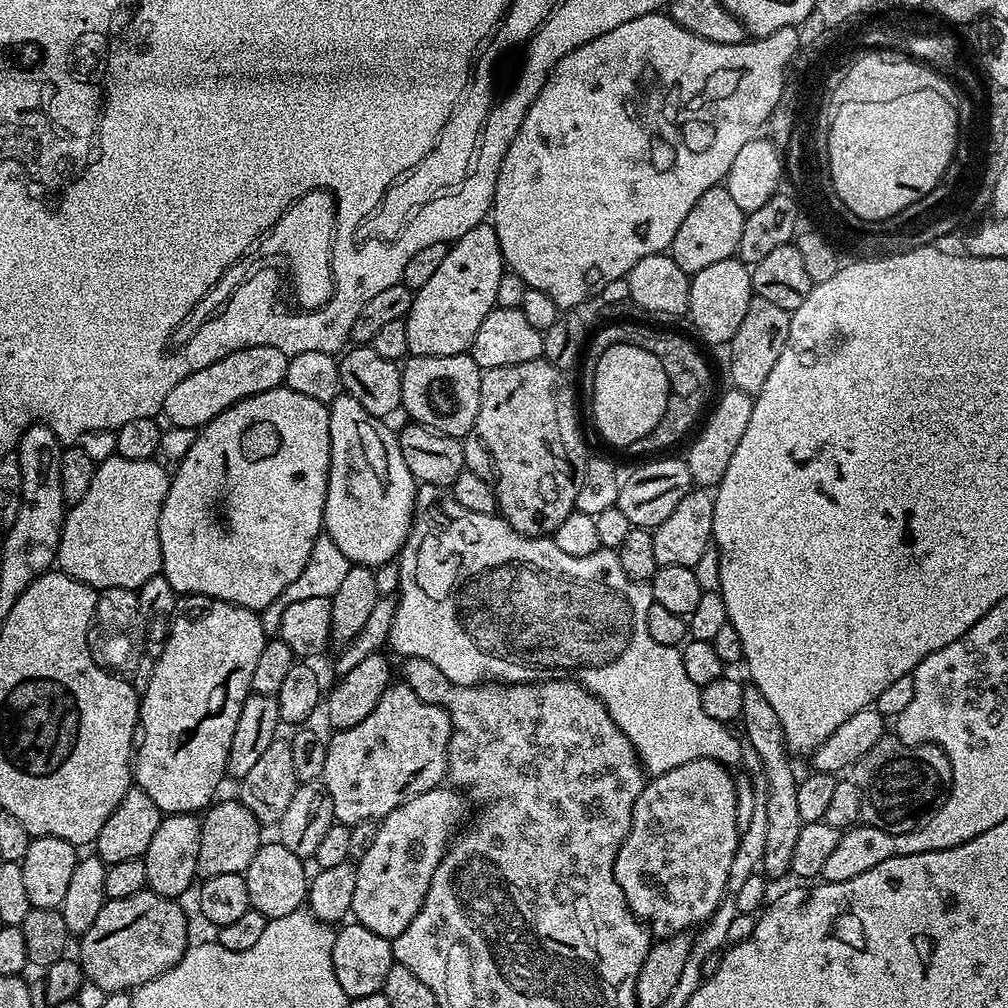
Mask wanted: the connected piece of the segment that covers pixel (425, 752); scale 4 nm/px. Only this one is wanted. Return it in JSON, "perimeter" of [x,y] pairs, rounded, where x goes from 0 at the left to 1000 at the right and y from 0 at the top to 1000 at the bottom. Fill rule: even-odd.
{"perimeter":[[[400,677],[386,678],[379,692],[375,692],[375,700],[371,700],[355,720],[338,722],[328,728],[319,777],[331,796],[331,808],[338,817],[348,819],[364,813],[377,815],[407,792],[438,781],[444,765],[444,737],[448,731],[444,706],[433,698],[419,696],[419,692],[415,692],[415,688]]]}

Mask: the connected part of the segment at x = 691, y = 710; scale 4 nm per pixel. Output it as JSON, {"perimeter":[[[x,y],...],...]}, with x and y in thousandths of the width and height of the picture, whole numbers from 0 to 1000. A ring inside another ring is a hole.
{"perimeter":[[[418,479],[413,486],[412,507],[409,509],[409,523],[405,535],[395,551],[397,558],[397,587],[393,597],[391,617],[387,621],[384,642],[390,643],[397,653],[414,651],[423,653],[423,657],[431,657],[448,679],[466,681],[480,676],[507,677],[518,679],[521,677],[535,677],[538,675],[570,675],[578,683],[588,687],[599,697],[605,712],[625,732],[629,744],[633,748],[639,765],[644,771],[661,768],[661,764],[669,764],[669,760],[678,760],[681,756],[689,754],[710,754],[713,758],[727,760],[740,747],[735,731],[725,725],[723,719],[712,716],[696,704],[695,682],[685,675],[678,661],[678,649],[674,642],[657,641],[645,633],[642,621],[642,609],[649,598],[647,584],[642,578],[626,575],[621,565],[615,561],[615,553],[610,547],[596,546],[589,550],[581,550],[581,554],[568,554],[566,550],[558,550],[554,542],[546,534],[539,532],[519,532],[514,530],[495,511],[469,510],[454,502],[447,487],[443,483]]]}

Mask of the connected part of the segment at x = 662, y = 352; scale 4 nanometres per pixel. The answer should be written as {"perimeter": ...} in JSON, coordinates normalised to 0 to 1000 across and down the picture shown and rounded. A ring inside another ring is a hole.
{"perimeter":[[[603,321],[600,325],[592,327],[591,334],[588,332],[582,338],[581,349],[582,351],[584,349],[584,354],[590,355],[601,351],[601,347],[610,341],[637,343],[637,347],[645,347],[645,351],[649,351],[649,355],[653,355],[653,359],[657,359],[657,367],[661,367],[663,376],[661,407],[657,411],[653,423],[649,423],[649,427],[645,427],[645,431],[641,431],[641,435],[633,435],[633,438],[629,438],[626,443],[628,449],[658,449],[655,448],[658,444],[673,439],[683,428],[686,430],[691,424],[695,414],[699,412],[704,401],[702,392],[706,389],[706,369],[702,366],[697,351],[681,334],[674,333],[671,329],[658,329],[655,325],[646,325],[643,321]]]}

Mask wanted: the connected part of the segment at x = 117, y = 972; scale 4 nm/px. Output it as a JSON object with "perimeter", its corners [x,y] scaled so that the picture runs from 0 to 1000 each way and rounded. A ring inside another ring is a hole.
{"perimeter":[[[150,883],[137,887],[130,887],[129,891],[116,893],[104,892],[103,898],[97,906],[97,911],[90,916],[83,928],[78,930],[79,946],[77,953],[83,964],[84,973],[95,980],[100,980],[100,985],[127,984],[169,962],[183,948],[188,939],[187,933],[187,909],[183,901],[172,890],[159,889]]]}

